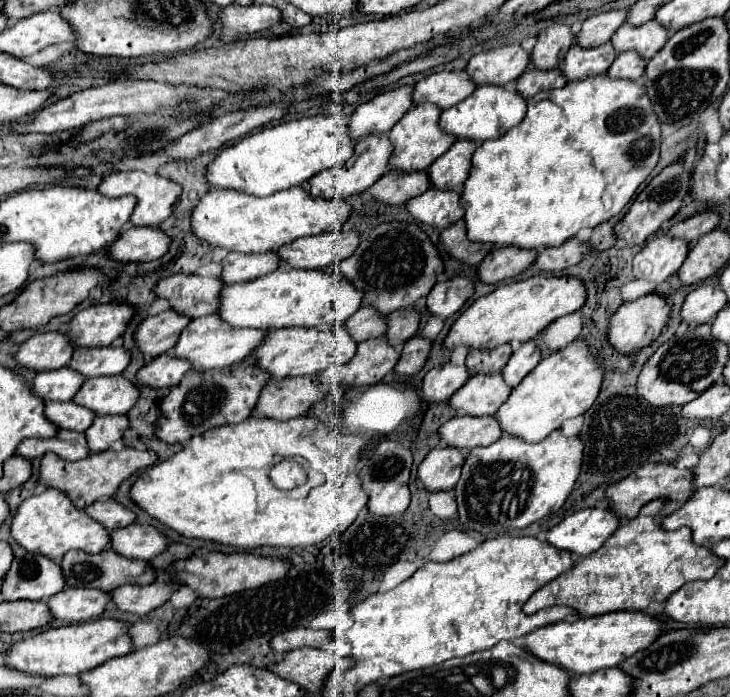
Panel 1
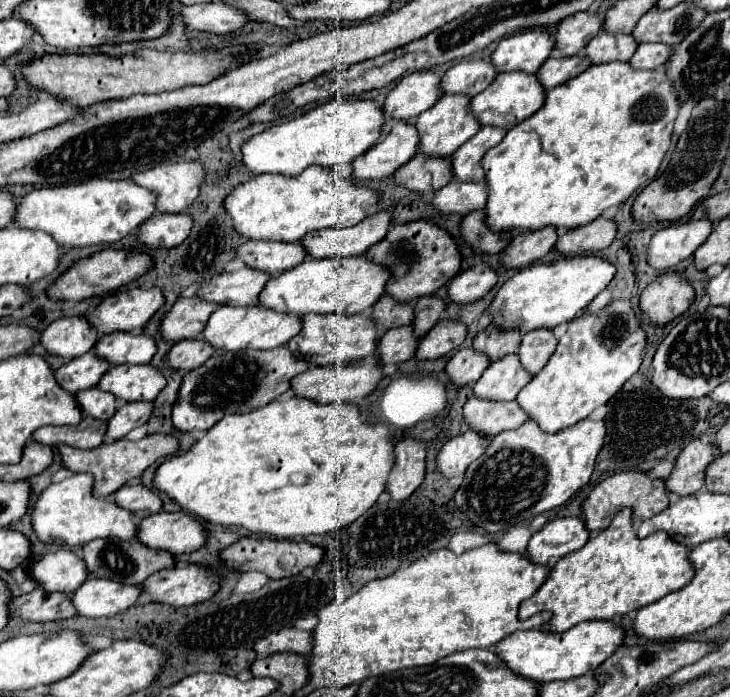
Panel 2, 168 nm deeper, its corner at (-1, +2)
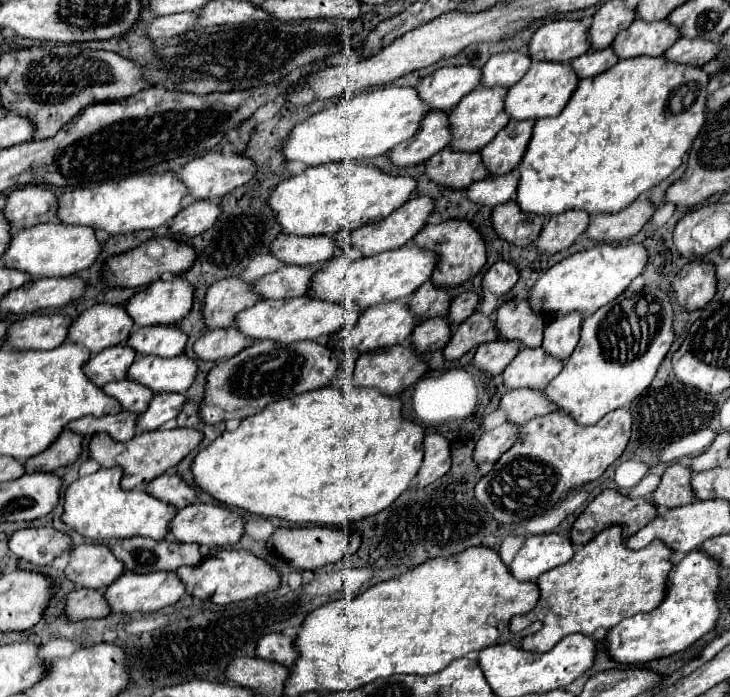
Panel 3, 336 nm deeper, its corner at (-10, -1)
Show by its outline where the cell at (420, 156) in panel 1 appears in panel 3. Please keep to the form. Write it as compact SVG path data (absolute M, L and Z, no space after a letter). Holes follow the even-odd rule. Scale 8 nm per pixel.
M478 87L456 105L456 109L450 113L450 127L452 127L452 143L450 147L454 151L480 151L486 147L500 129L504 129L510 121L504 99L506 99L508 87Z

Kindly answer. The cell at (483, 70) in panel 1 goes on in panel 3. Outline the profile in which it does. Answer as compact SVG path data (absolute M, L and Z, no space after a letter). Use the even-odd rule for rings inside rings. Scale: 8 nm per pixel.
M558 19L542 25L530 45L528 53L534 61L560 61L570 63L572 59L590 51L588 27L574 19Z

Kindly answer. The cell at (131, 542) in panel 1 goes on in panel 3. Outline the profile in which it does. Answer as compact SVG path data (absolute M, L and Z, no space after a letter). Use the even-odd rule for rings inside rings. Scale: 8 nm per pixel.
M196 503L176 513L170 533L182 543L230 547L244 535L244 519L230 507Z

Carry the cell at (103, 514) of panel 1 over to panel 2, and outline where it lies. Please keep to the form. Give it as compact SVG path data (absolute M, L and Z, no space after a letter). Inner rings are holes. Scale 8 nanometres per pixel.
M123 486L113 494L113 502L123 508L129 510L133 516L151 516L155 512L161 510L161 498L157 496L157 492L139 486Z

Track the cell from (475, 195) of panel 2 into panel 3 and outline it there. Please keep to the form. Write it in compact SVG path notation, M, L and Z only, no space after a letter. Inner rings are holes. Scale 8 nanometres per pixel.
M510 171L500 177L486 177L482 181L476 181L468 187L468 199L480 205L496 207L500 203L506 203L514 199L518 187L518 173Z

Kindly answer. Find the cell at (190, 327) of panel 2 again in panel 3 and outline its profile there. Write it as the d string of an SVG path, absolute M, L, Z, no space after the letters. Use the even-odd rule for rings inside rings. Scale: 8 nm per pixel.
M242 277L220 279L208 289L204 321L210 329L232 327L240 311L252 307L258 301L258 295L252 291L252 281Z

